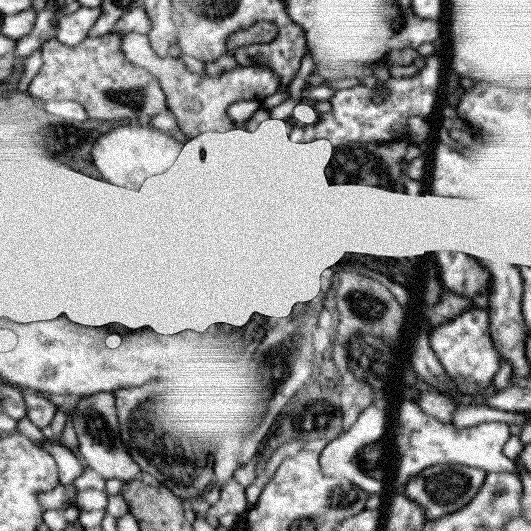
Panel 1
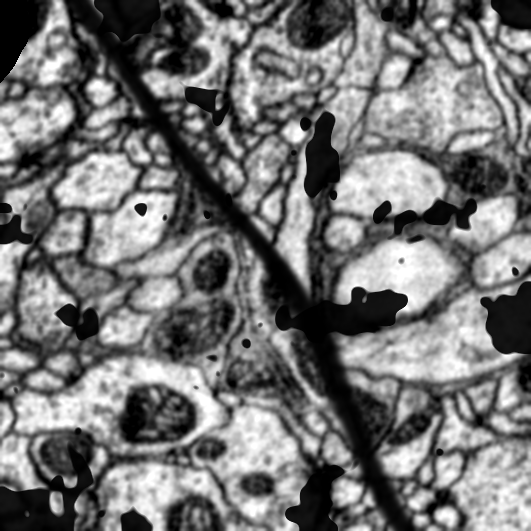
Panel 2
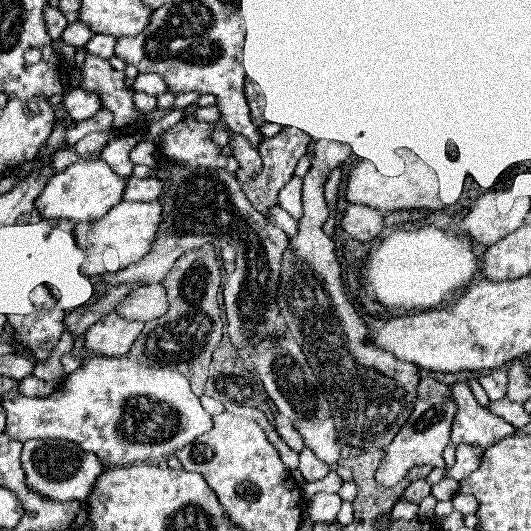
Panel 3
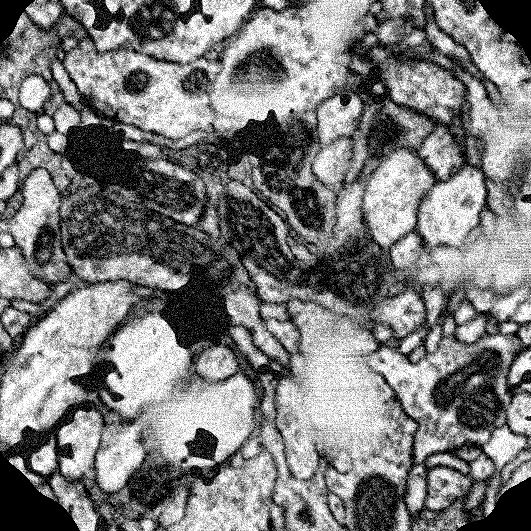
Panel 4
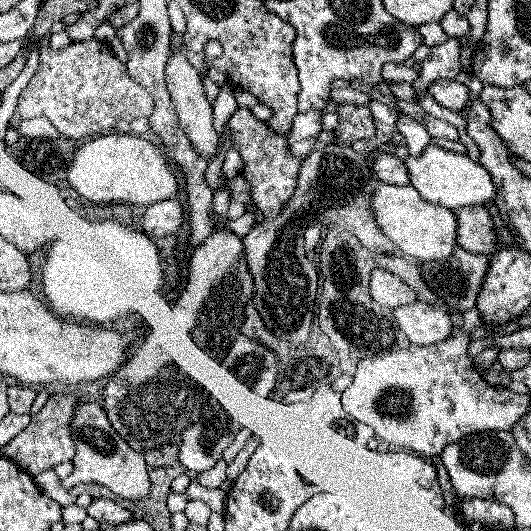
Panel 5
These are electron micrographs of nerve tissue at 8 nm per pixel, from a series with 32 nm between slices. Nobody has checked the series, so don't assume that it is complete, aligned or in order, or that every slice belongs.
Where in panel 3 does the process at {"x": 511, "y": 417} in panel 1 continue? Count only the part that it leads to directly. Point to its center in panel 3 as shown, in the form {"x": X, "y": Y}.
{"x": 31, "y": 386}

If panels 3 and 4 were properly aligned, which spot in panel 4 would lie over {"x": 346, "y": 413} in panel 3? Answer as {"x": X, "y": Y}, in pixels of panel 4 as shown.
{"x": 110, "y": 203}

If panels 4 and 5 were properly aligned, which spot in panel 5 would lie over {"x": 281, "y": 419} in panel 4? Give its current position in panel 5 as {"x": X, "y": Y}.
{"x": 185, "y": 130}

